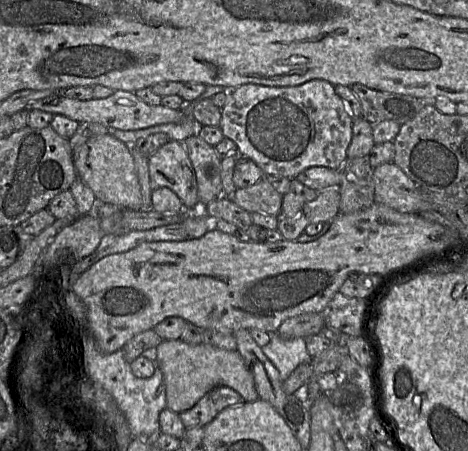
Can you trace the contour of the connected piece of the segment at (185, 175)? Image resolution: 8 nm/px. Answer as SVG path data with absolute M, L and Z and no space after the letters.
M169 140L148 158L150 185L153 190L167 187L174 191L184 204L184 209L199 209L197 181L191 160L183 143Z

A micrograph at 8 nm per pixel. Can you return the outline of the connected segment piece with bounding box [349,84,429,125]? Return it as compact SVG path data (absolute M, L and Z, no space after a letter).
M362 84L349 86L361 104L361 118L371 124L393 120L402 125L411 120L429 100L409 95L383 92Z

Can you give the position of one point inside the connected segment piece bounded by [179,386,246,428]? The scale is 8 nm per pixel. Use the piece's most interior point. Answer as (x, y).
(212, 403)

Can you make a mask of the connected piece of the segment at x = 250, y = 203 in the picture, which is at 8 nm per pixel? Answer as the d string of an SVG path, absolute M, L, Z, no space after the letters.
M264 177L246 188L237 188L232 195L227 195L238 206L250 213L258 212L279 216L284 194L280 194Z

